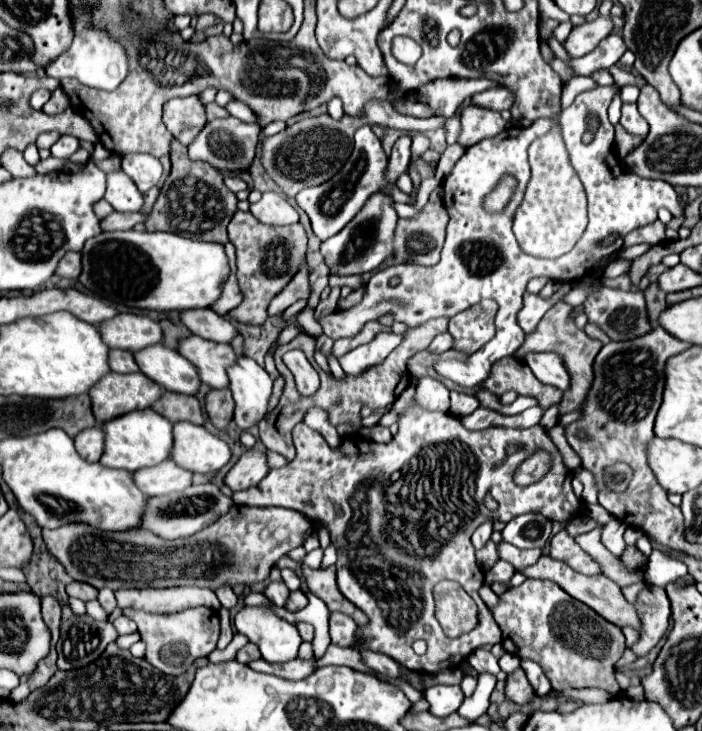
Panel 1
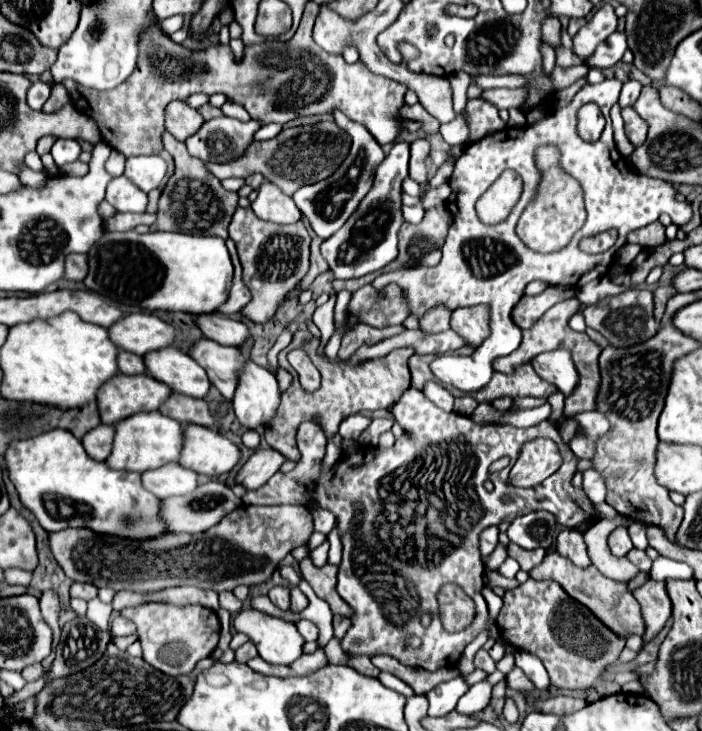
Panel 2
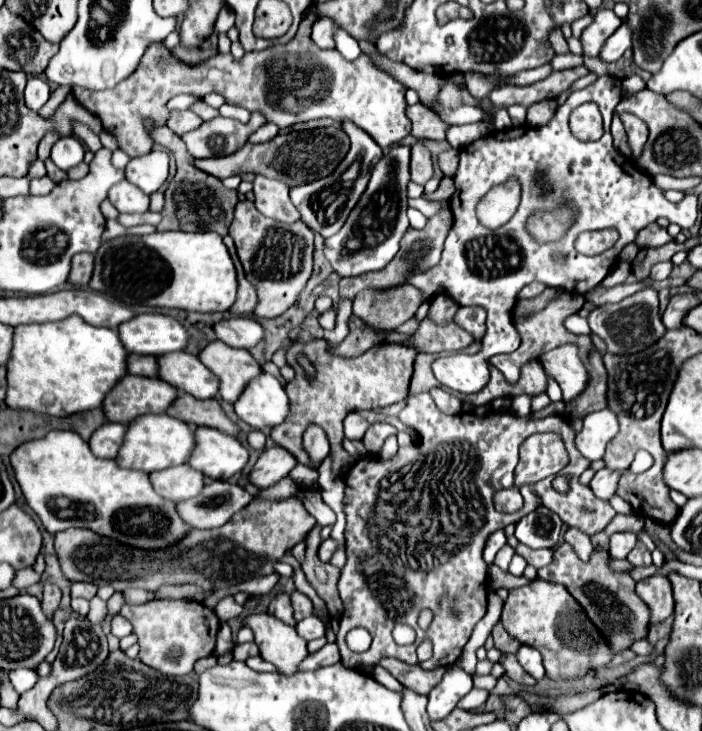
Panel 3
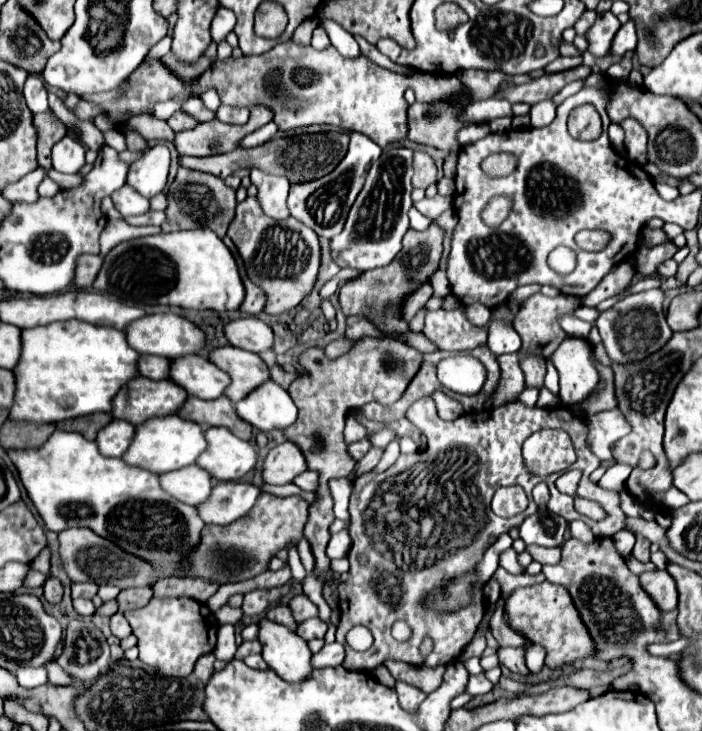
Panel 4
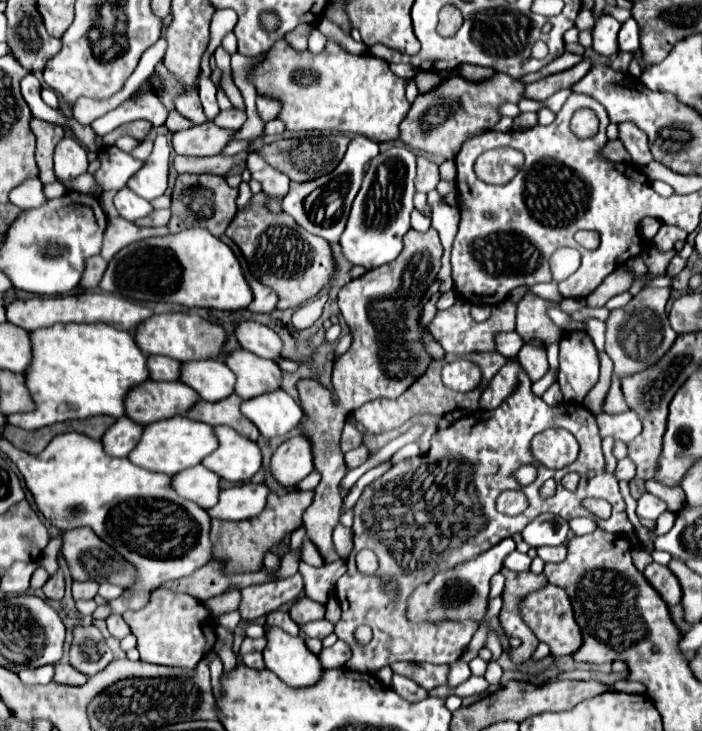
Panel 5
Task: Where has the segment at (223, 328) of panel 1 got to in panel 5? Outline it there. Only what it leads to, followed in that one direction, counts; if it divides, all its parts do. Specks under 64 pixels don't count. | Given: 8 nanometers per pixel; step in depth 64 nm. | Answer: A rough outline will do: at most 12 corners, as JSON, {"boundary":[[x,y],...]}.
{"boundary":[[244,320],[236,338],[244,350],[276,360],[284,344],[264,324]]}

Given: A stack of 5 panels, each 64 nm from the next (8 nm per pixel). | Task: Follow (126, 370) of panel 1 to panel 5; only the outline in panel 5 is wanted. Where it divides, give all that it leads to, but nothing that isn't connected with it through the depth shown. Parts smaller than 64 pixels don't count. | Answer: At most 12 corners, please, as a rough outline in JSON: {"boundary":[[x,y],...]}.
{"boundary":[[148,356],[154,380],[180,380],[182,364]]}

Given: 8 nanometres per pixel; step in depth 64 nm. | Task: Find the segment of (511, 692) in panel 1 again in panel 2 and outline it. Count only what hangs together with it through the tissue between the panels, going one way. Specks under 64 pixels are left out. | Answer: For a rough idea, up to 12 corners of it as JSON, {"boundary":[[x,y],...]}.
{"boundary":[[512,668],[506,676],[510,688],[530,694],[532,680],[520,670]]}

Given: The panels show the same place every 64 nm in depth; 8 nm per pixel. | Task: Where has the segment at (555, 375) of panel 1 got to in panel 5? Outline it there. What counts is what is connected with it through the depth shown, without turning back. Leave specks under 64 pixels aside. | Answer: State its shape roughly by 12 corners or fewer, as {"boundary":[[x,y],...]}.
{"boundary":[[584,330],[560,340],[558,384],[582,402],[598,382],[596,346]]}

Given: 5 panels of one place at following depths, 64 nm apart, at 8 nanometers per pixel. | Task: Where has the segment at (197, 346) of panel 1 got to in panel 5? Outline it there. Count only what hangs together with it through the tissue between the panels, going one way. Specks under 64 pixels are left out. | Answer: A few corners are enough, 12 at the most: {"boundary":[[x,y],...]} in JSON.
{"boundary":[[248,350],[224,362],[244,400],[282,390],[282,370]]}

